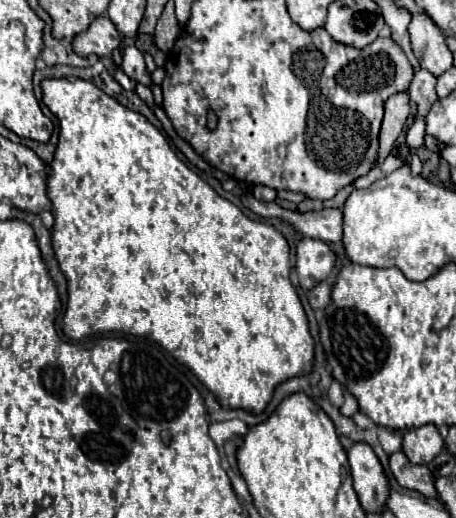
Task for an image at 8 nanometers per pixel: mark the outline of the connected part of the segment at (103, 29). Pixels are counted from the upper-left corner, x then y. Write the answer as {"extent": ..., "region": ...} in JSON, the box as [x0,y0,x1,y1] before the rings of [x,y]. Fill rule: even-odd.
{"extent":[73,16,121,58],"region":[[[97,16],[87,30],[79,32],[73,38],[73,50],[79,56],[97,54],[99,58],[109,58],[111,52],[119,46],[121,38],[117,28],[107,16]]]}

